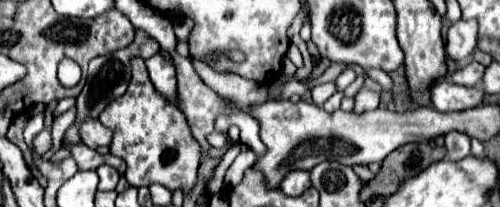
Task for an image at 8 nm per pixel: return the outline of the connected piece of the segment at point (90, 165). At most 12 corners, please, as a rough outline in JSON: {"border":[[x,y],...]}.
{"border":[[84,143],[62,145],[70,151],[78,169],[96,169],[104,161],[98,151]]}

